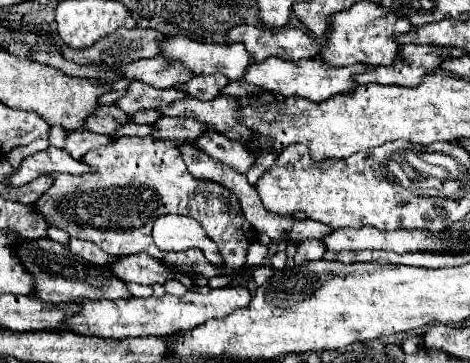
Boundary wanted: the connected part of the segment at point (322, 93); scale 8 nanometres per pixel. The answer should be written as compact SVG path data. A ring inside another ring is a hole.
M271 56L269 60L263 60L263 62L253 62L245 76L243 76L243 82L247 84L253 84L257 88L263 88L263 90L269 90L269 92L275 92L275 94L281 94L281 96L303 96L311 102L323 102L335 94L341 94L341 92L351 92L355 88L355 82L353 82L353 74L357 72L365 72L367 66L365 64L351 64L351 66L345 66L345 68L335 68L335 66L327 66L325 62L321 60L277 60L277 56Z

